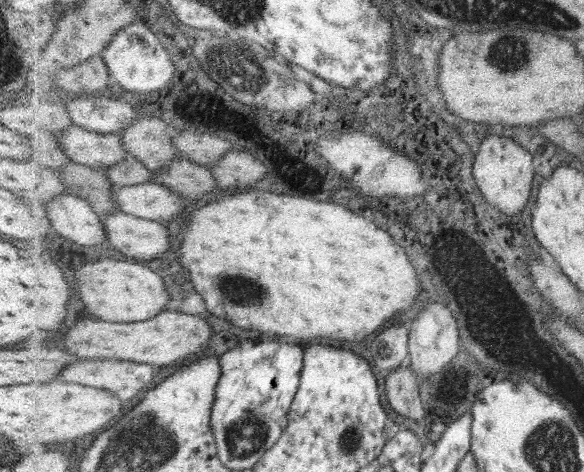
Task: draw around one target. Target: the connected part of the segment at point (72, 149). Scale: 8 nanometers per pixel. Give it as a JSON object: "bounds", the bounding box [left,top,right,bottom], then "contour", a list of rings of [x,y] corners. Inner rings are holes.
{"bounds":[59,124,129,170],"contour":[[[73,124],[59,135],[60,146],[71,162],[93,164],[104,170],[129,156],[123,146],[121,132],[89,132]]]}

